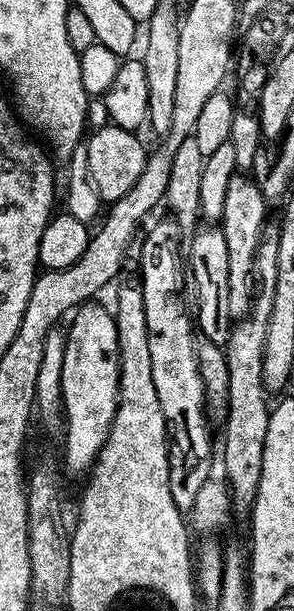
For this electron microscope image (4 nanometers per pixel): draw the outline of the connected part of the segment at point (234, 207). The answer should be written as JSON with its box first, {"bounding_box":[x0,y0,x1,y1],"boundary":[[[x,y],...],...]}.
{"bounding_box":[221,175,268,319],"boundary":[[[236,175],[229,179],[221,228],[225,235],[225,248],[229,250],[229,315],[233,319],[246,318],[251,310],[251,299],[255,291],[255,252],[268,220],[267,209],[268,201],[250,176]]]}

